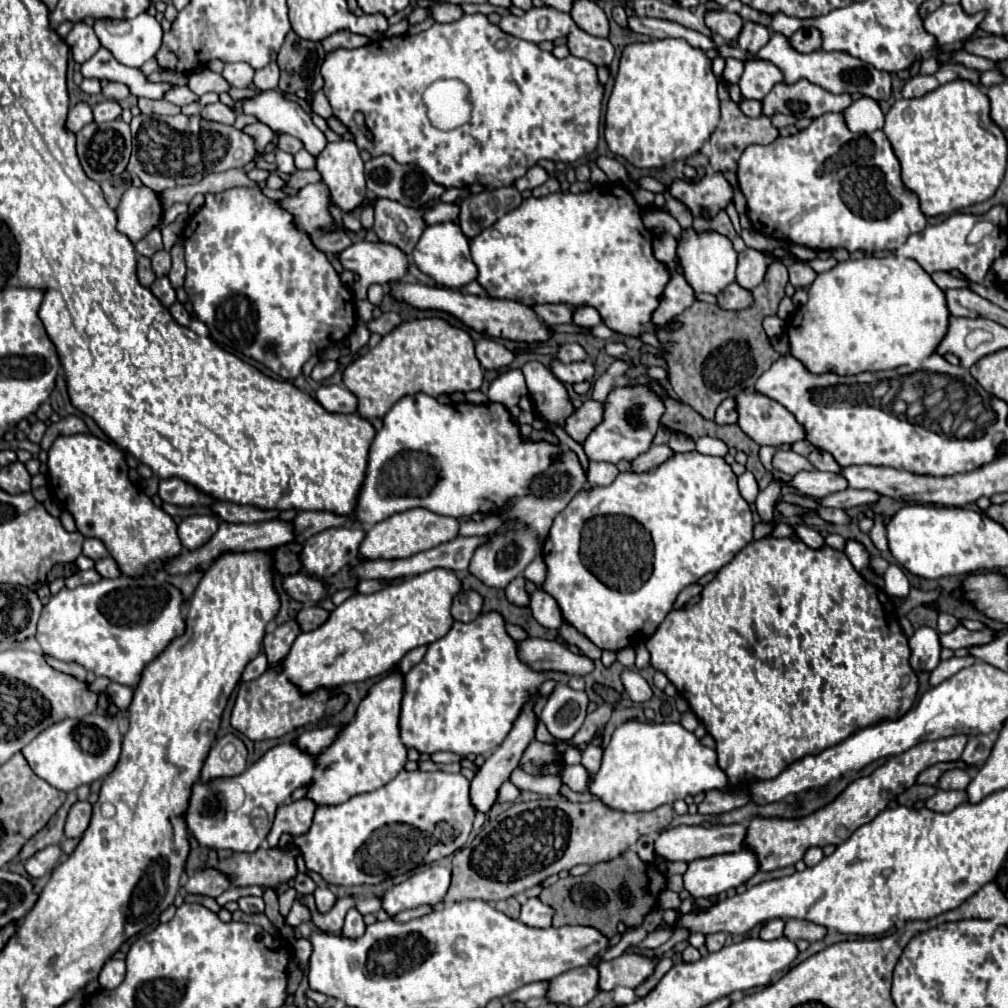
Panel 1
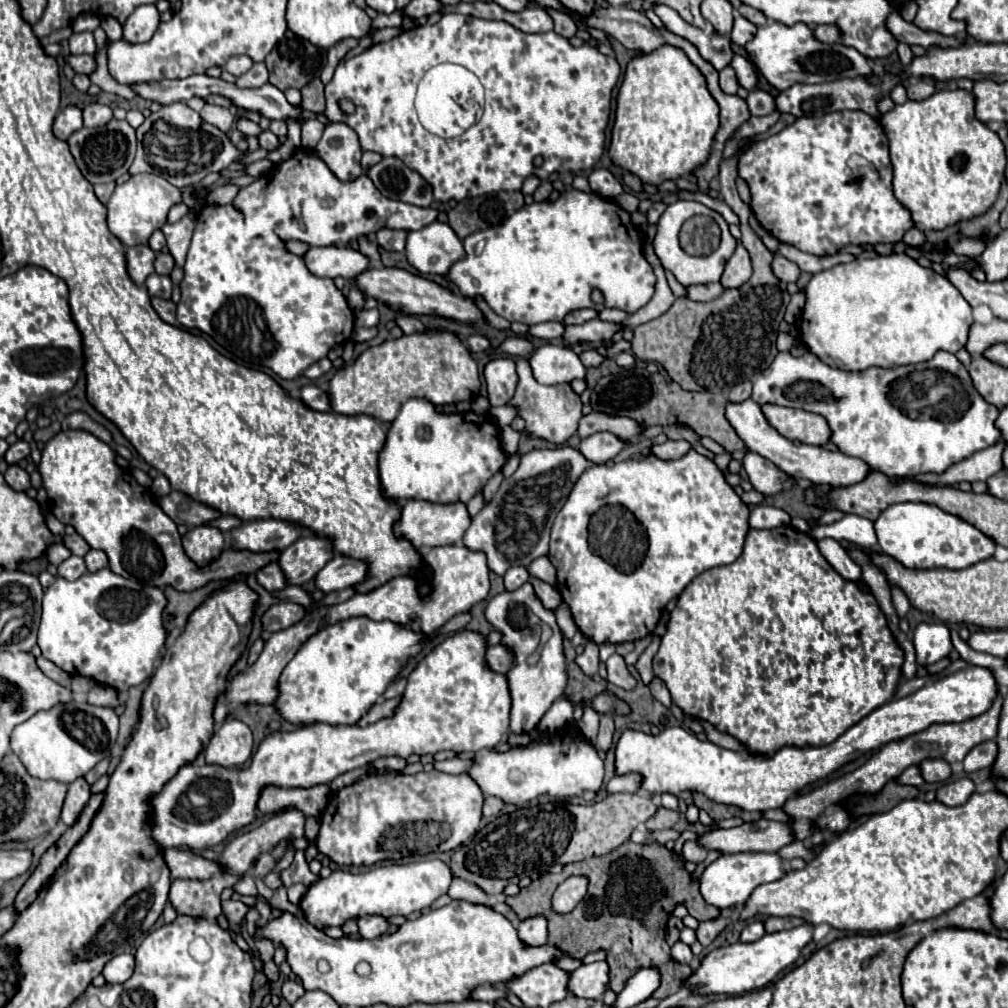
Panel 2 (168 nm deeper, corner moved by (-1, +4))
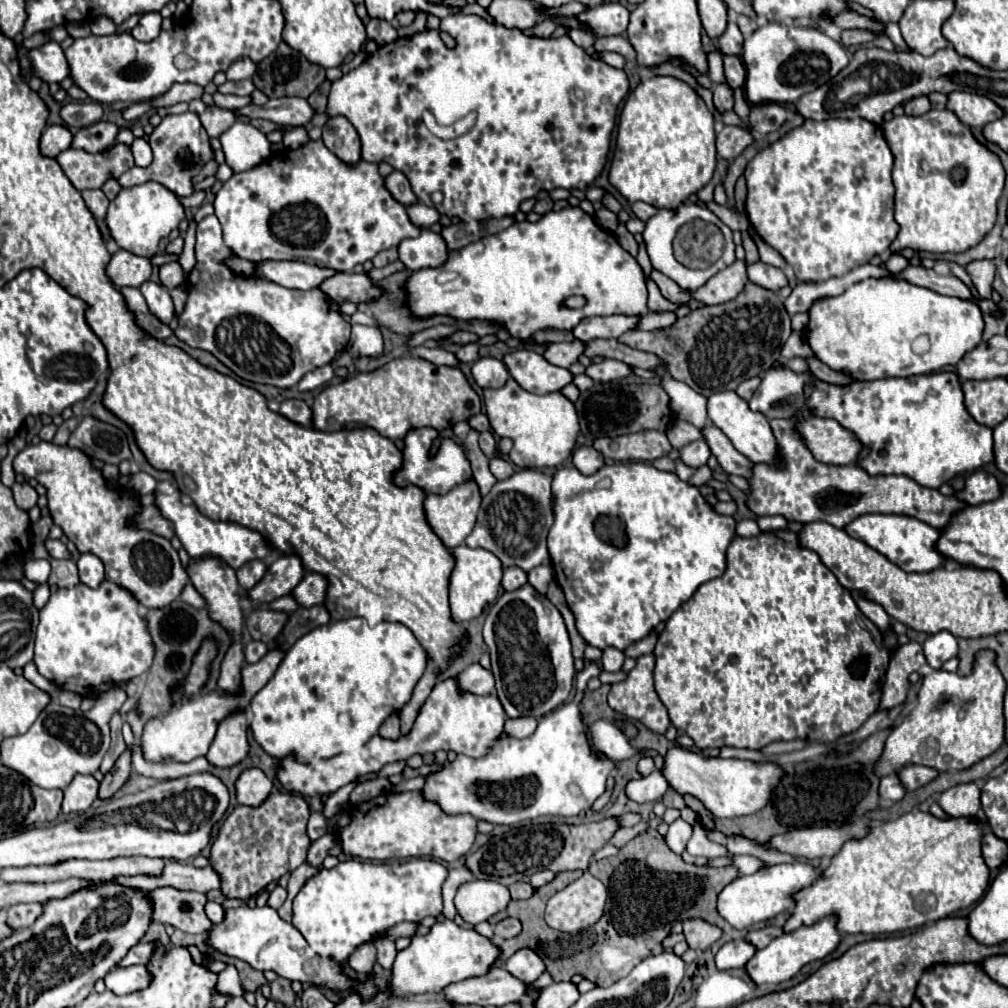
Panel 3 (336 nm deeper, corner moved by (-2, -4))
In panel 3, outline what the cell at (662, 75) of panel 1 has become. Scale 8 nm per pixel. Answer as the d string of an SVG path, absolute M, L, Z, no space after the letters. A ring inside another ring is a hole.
M654 75L642 81L628 95L622 107L618 135L616 135L616 149L608 179L630 203L646 201L654 207L676 207L712 179L716 167L714 139L716 139L714 117L708 111L706 103L700 99L700 95L682 79Z

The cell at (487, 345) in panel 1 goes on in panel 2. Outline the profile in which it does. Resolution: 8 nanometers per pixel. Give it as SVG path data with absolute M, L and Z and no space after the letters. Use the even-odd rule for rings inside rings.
M471 335L471 337L467 339L467 347L469 347L471 351L475 351L475 353L481 353L481 351L485 351L485 349L489 347L489 341L487 341L485 337L481 337L481 335Z

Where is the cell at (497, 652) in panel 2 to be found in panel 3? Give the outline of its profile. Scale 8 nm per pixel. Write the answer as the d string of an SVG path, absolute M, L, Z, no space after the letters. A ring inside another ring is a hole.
M472 663L462 671L460 687L476 695L494 693L494 675L490 669L484 669L480 663Z

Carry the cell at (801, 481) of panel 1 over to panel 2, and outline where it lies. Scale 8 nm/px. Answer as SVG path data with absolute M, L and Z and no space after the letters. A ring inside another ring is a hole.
M747 451L745 457L743 457L743 467L749 475L749 481L751 485L759 491L759 493L765 493L765 495L773 495L773 493L779 493L779 491L785 491L793 485L791 477L787 473L783 473L781 469L777 469L771 461L767 461L765 457L753 453L753 451Z

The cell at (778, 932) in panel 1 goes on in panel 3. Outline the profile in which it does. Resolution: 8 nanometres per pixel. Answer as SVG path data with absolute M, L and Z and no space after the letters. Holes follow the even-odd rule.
M736 939L726 943L718 953L716 953L716 965L718 969L736 969L744 967L748 959L752 959L756 953L756 947L746 941L746 939Z

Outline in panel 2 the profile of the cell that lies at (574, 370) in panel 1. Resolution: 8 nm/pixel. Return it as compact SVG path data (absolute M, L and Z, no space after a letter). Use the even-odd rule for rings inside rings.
M545 343L529 355L533 377L541 385L571 383L573 379L585 379L585 367L573 349L563 345Z

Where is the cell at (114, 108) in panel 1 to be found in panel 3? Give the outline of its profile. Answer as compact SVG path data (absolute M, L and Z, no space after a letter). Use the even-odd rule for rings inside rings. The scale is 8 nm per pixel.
M98 121L90 127L82 127L72 141L72 147L76 149L88 149L90 153L96 153L108 145L112 145L116 141L116 133L118 133L118 125L110 123L110 121Z

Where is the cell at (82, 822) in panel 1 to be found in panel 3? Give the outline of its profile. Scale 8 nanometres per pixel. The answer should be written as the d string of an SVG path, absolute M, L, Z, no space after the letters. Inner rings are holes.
M80 775L74 777L74 781L68 785L64 791L64 803L62 803L62 813L82 813L86 811L98 797L98 781L92 775Z

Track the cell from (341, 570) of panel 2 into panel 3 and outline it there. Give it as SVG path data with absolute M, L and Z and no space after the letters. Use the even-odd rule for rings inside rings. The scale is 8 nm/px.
M306 573L304 581L292 591L292 595L296 597L296 601L302 607L312 607L318 603L326 601L326 593L328 593L328 579L320 573Z

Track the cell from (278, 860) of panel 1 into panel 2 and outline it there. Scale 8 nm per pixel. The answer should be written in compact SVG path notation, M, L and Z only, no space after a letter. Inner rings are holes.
M165 849L161 857L171 869L171 879L209 879L223 869L217 861L203 859L189 849Z

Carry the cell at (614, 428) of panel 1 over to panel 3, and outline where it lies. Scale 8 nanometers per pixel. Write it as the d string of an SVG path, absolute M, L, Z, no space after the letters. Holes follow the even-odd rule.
M588 445L578 447L572 455L572 461L574 461L574 467L584 475L592 475L604 467L604 455L600 451L596 451L594 447L588 447Z

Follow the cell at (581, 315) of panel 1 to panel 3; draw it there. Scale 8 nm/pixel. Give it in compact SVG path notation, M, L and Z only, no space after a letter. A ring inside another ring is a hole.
M670 311L664 313L648 313L644 317L638 319L636 329L644 329L644 331L652 331L652 329L660 329L660 327L668 327L676 321L676 315Z

